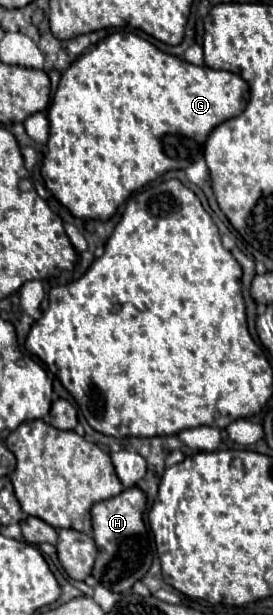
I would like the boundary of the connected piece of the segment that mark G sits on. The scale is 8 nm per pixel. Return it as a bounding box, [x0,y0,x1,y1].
[41,31,249,221]

